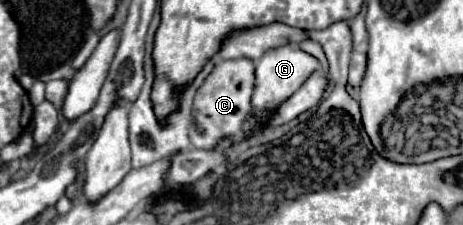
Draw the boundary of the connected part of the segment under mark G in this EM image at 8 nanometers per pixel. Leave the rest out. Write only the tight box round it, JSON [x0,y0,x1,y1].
[252,44,320,120]

